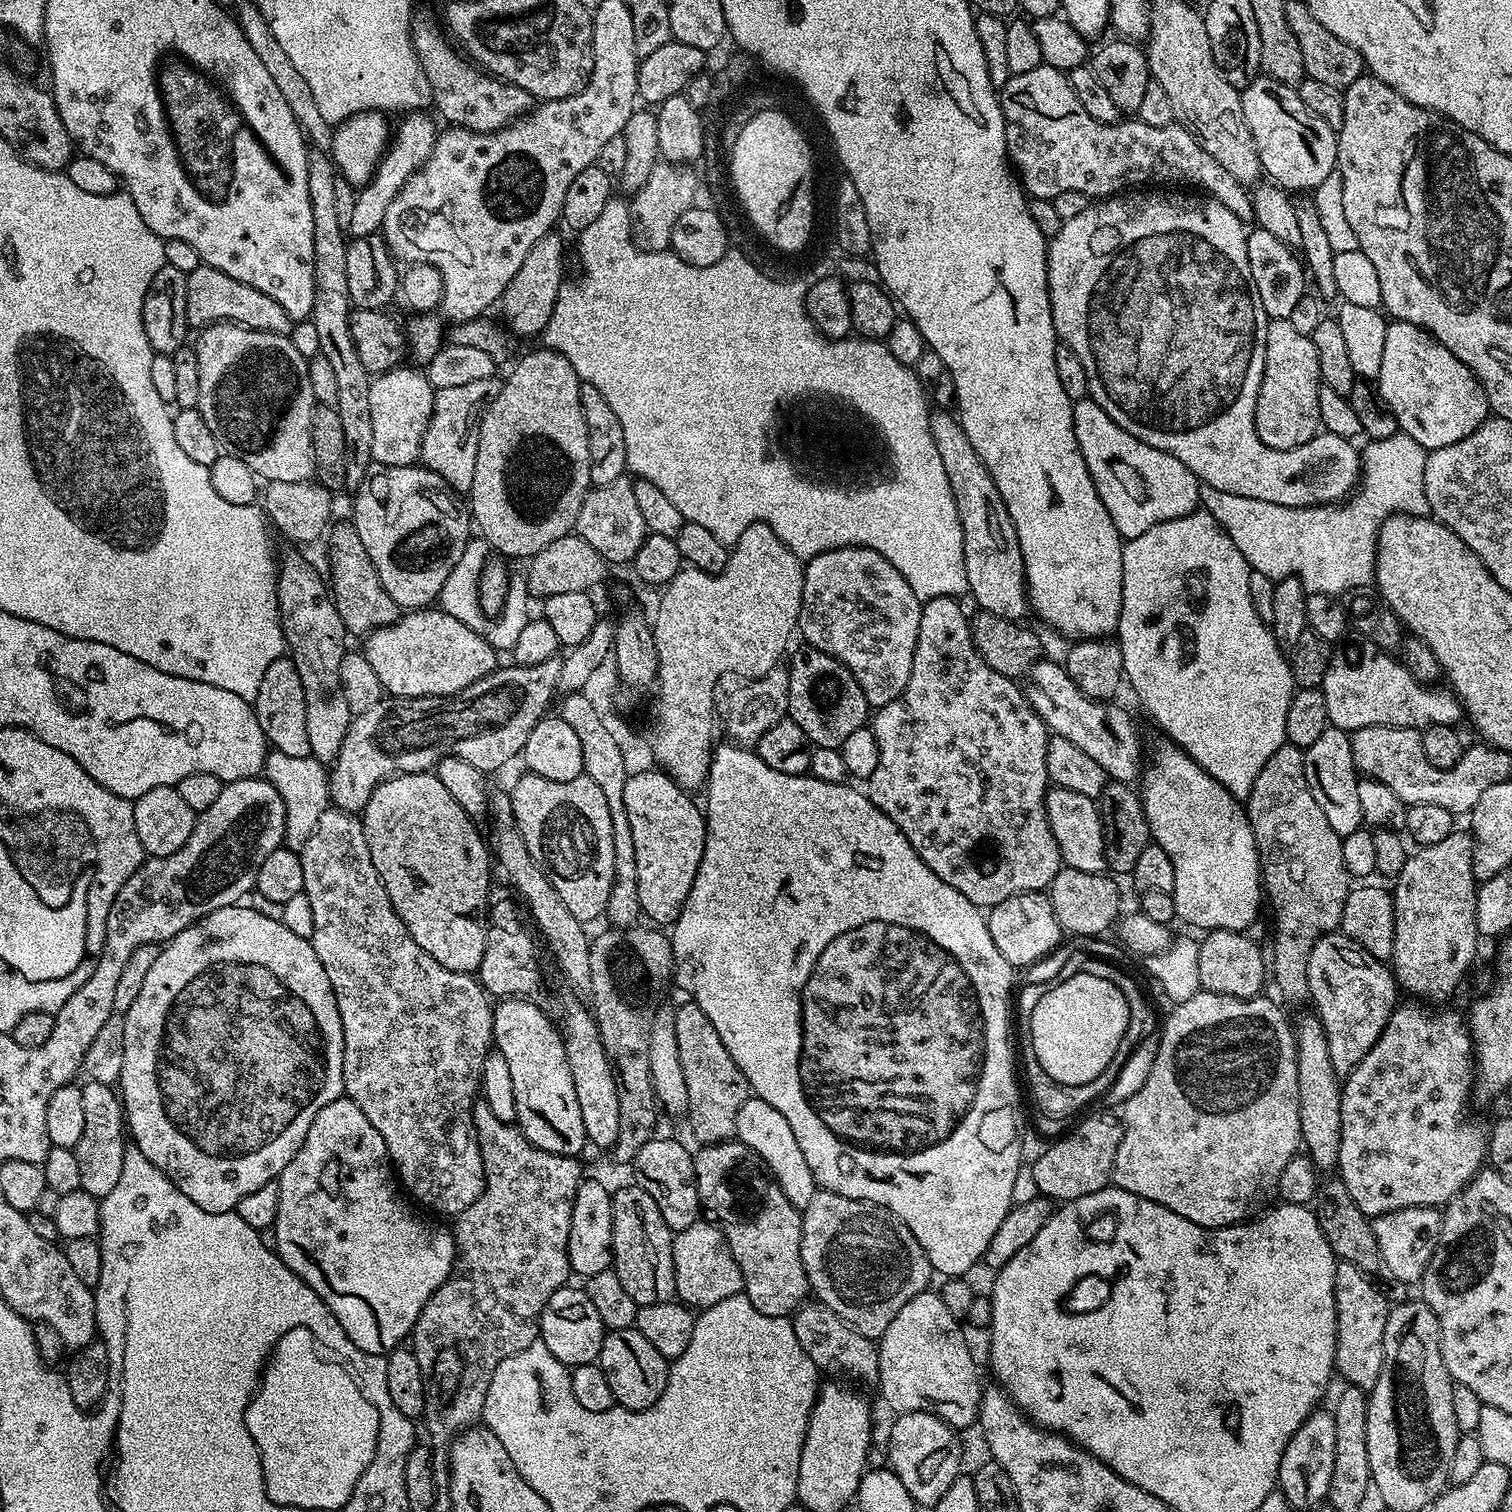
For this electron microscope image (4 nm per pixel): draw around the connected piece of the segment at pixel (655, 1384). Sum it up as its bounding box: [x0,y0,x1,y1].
[598,1326,670,1412]

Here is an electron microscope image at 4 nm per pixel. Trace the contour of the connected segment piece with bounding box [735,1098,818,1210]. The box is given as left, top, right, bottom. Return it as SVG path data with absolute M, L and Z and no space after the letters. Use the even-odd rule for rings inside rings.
M749 1098L744 1103L742 1110L738 1110L735 1139L759 1154L764 1167L772 1173L778 1186L782 1186L782 1194L790 1198L795 1208L802 1210L810 1202L810 1198L814 1198L818 1185L814 1174L810 1174L810 1166L806 1166L806 1158L802 1158L798 1138L794 1138L794 1130L790 1130L786 1118L782 1118L782 1114L778 1114L778 1110L770 1106L770 1102Z

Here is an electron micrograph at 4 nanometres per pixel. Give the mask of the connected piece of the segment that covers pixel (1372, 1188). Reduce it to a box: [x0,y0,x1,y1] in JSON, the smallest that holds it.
[1338,1002,1488,1218]

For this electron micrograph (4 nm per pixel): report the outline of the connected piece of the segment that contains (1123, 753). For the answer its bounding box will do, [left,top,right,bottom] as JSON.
[1023,658,1142,784]

